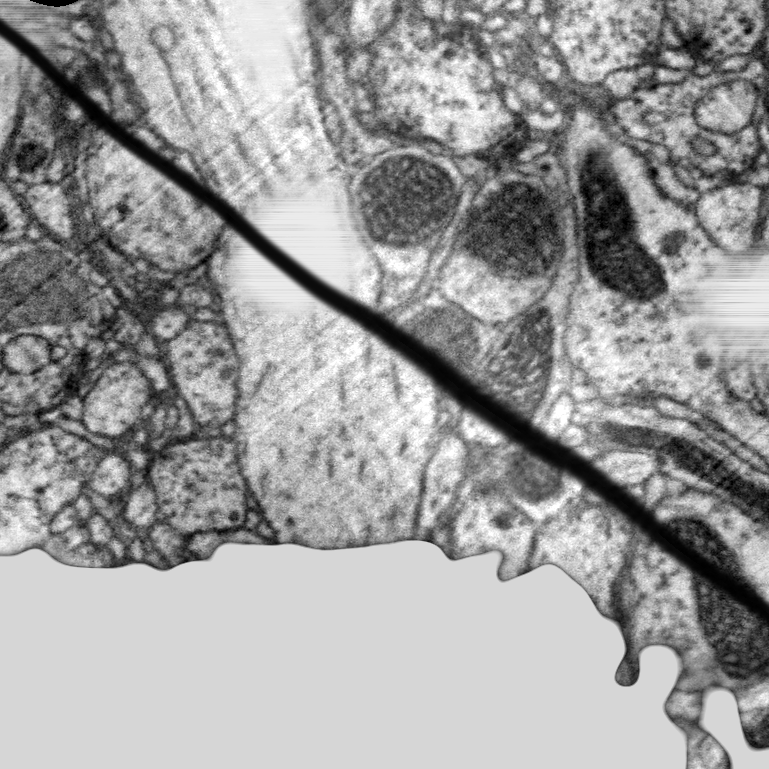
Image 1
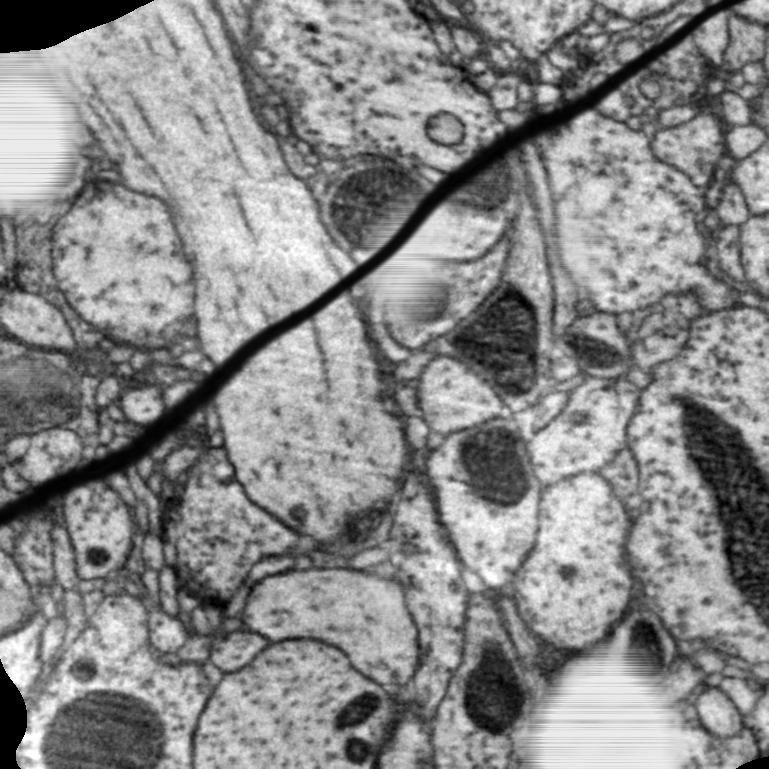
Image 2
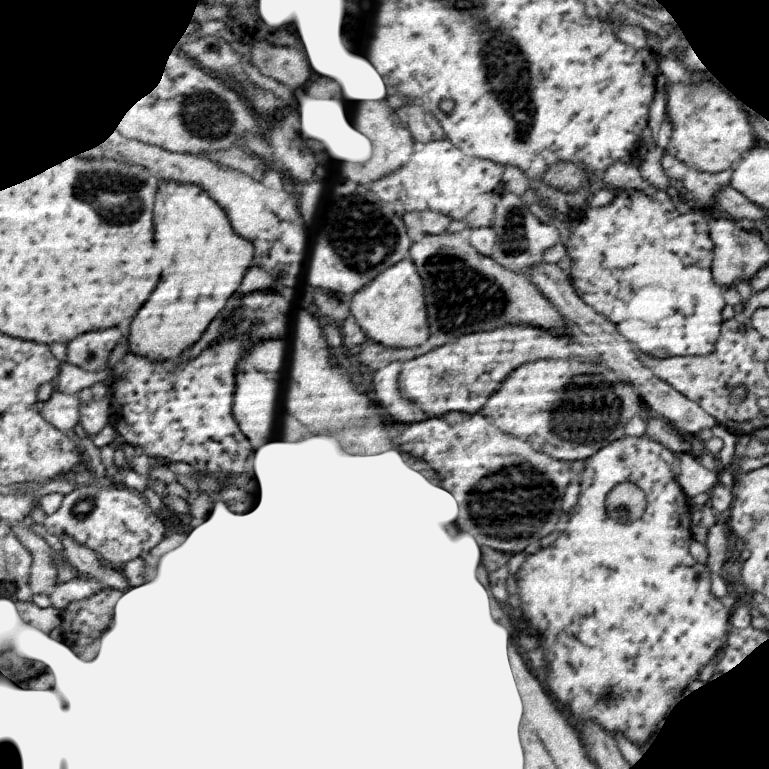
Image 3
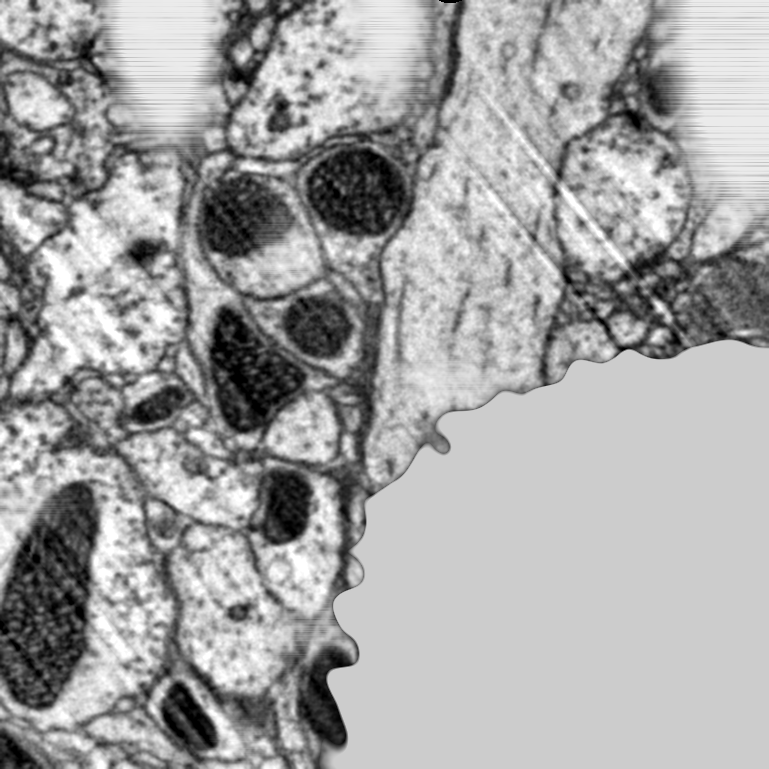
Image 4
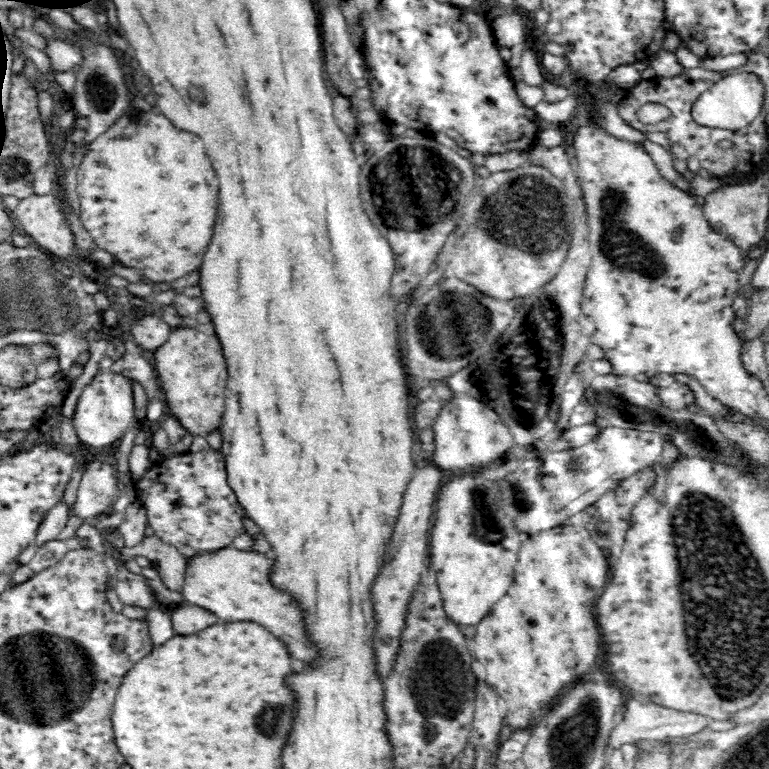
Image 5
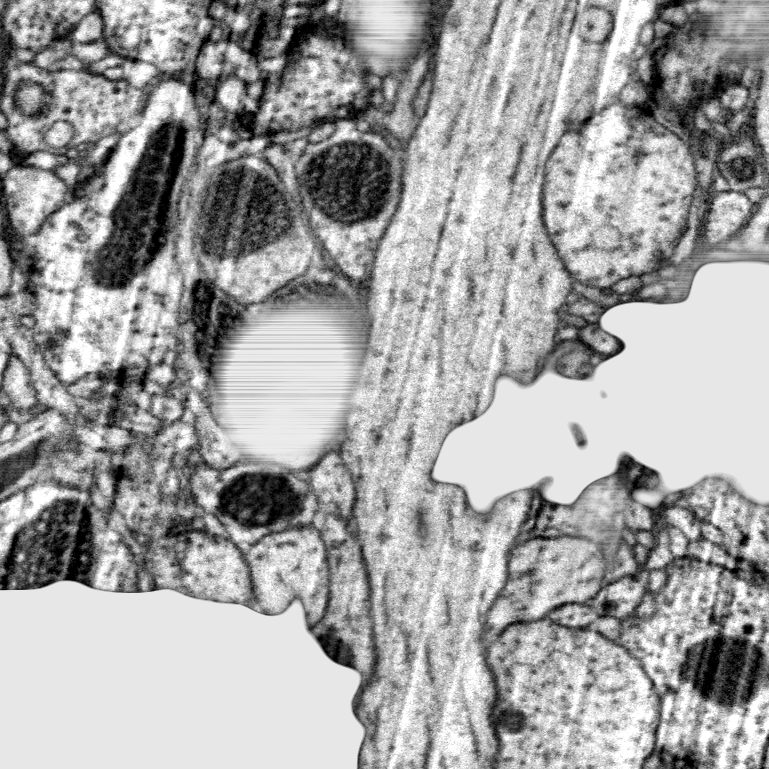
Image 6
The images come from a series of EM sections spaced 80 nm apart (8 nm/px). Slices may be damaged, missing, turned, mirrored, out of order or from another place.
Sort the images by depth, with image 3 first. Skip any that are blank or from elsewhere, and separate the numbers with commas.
3, 2, 4, 5, 1, 6

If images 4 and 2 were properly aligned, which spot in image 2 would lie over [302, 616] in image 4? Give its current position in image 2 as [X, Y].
[507, 587]

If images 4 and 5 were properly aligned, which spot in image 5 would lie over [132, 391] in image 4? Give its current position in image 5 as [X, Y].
[636, 391]

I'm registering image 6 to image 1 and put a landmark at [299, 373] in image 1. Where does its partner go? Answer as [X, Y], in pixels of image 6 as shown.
[482, 389]

